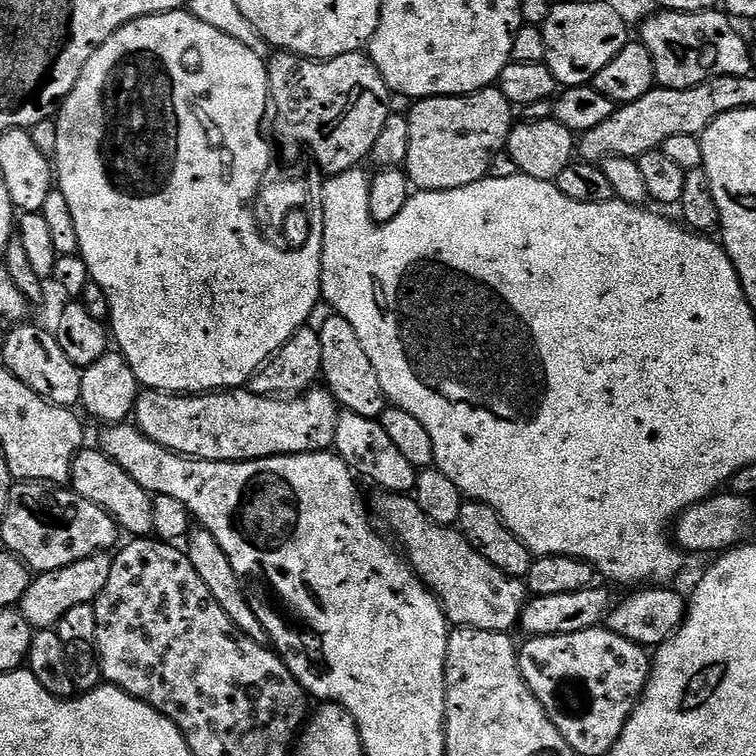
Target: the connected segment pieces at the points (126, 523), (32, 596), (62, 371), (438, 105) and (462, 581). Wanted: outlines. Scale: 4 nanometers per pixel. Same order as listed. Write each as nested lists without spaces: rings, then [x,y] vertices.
[[[85,446],[76,453],[72,460],[72,491],[78,493],[86,502],[94,502],[94,506],[102,506],[106,514],[116,519],[116,527],[121,533],[132,538],[148,538],[153,535],[152,530],[152,502],[153,497],[118,462],[114,462],[99,447]]]
[[[95,552],[93,556],[70,562],[70,566],[39,573],[19,602],[20,613],[26,618],[26,622],[30,622],[33,630],[55,629],[57,622],[67,611],[74,610],[74,606],[92,604],[99,598],[102,590],[106,590],[111,565],[112,556],[108,552]]]
[[[20,322],[8,332],[8,337],[4,340],[4,360],[3,367],[9,368],[19,378],[23,384],[30,386],[34,394],[38,394],[43,400],[48,400],[55,404],[57,408],[75,409],[80,404],[82,394],[82,371],[58,346],[55,335],[44,328],[39,328],[33,322]]]
[[[499,87],[484,88],[468,96],[428,96],[417,100],[406,112],[410,126],[410,150],[406,171],[413,189],[422,192],[445,192],[485,179],[490,162],[508,147],[508,135],[513,130],[514,105],[500,93]]]
[[[383,490],[375,494],[377,496],[370,500],[371,511],[388,523],[387,531],[402,545],[403,555],[416,571],[416,576],[440,599],[449,625],[507,633],[519,625],[526,603],[523,579],[504,576],[498,566],[490,566],[490,562],[486,562],[486,558],[482,558],[482,554],[478,554],[455,527],[435,524],[426,518],[422,506],[418,506],[411,495]]]

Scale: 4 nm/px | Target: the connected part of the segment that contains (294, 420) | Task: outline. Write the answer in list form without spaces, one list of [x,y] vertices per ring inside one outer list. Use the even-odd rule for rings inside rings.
[[[313,386],[303,394],[293,395],[291,398],[277,398],[274,396],[256,396],[248,391],[247,387],[230,388],[222,392],[205,392],[203,394],[177,394],[175,392],[153,392],[151,390],[141,391],[136,399],[136,411],[134,423],[146,438],[158,442],[166,450],[176,452],[179,456],[191,456],[193,460],[231,460],[239,462],[242,460],[265,460],[271,456],[293,456],[303,452],[327,452],[334,445],[334,430],[336,429],[336,417],[338,405],[332,393],[324,386]]]

